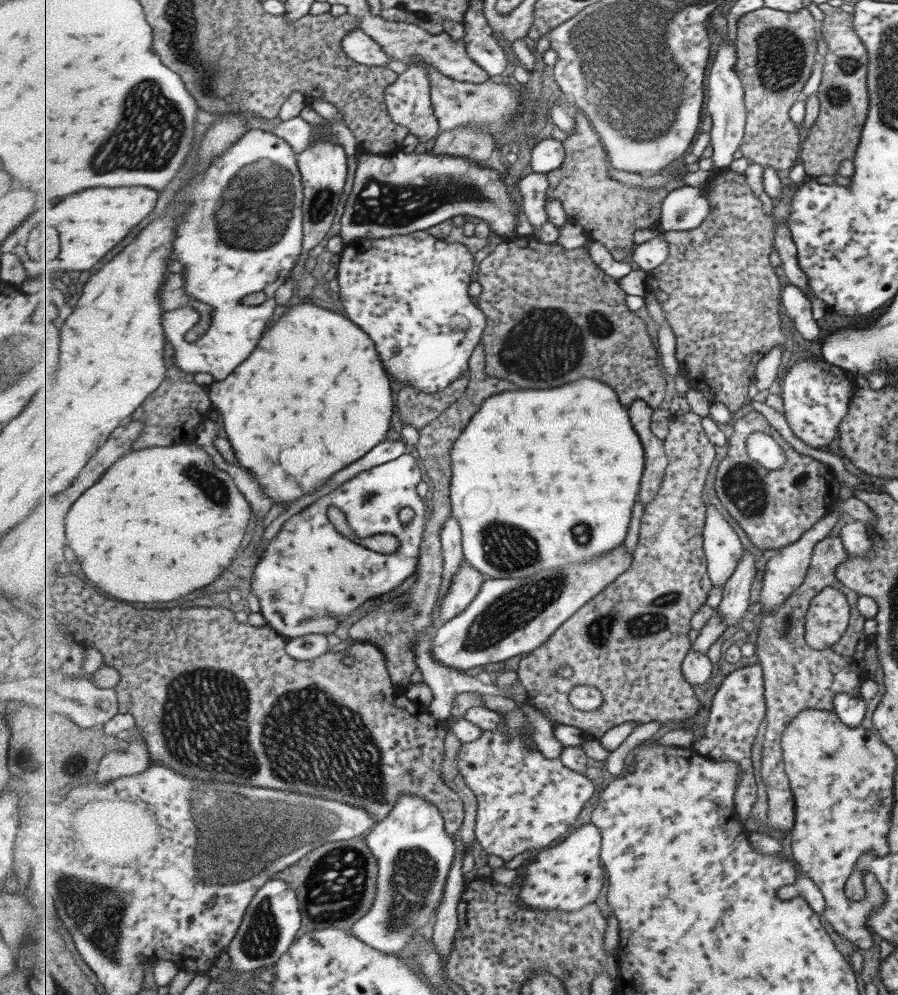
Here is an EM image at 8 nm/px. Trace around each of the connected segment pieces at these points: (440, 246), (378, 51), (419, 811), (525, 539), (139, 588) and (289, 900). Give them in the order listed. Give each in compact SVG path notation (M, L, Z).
M418 230L417 233L409 235L399 235L390 238L379 239L362 239L355 244L344 247L340 254L340 261L338 264L338 284L340 286L339 295L340 301L347 316L358 323L363 330L370 334L374 339L379 349L380 357L383 358L383 364L387 366L387 374L391 374L397 382L413 383L418 389L426 393L436 393L440 390L445 390L449 385L459 382L459 378L469 376L471 372L470 358L474 353L475 347L482 342L482 336L488 325L488 318L481 308L477 308L469 296L469 284L473 282L471 274L475 270L475 258L469 252L469 248L465 244L458 244L455 242L445 242L445 240L437 239L431 236L425 230Z
M357 27L342 40L342 50L359 65L384 67L391 58L384 48Z
M410 793L402 794L389 816L367 833L367 842L379 858L379 894L373 910L350 933L377 950L396 955L436 916L457 855L456 842L446 831L437 805Z
M593 378L579 380L575 384L567 384L567 386L551 388L551 390L505 391L490 396L487 402L483 403L474 414L461 436L454 442L451 458L453 462L450 488L452 517L455 517L461 525L465 559L479 572L493 579L532 577L543 570L565 566L565 564L575 564L575 562L587 562L591 558L619 548L627 538L627 530L629 530L631 516L633 516L633 506L637 502L637 496L641 490L641 478L643 478L643 472L646 469L646 450L642 438L635 430L628 407L619 398L614 387L607 386L607 384L593 380Z
M191 442L139 449L139 452L135 451L131 456L123 456L115 466L111 466L111 470L107 470L107 478L103 478L103 482L99 482L99 486L93 486L91 490L87 490L87 494L83 494L83 498L79 498L79 502L75 502L75 506L70 508L66 519L66 535L72 564L75 562L75 556L73 556L73 552L75 552L83 570L85 570L85 574L97 586L101 586L103 590L107 590L113 596L123 598L123 600L155 604L155 602L179 600L181 596L187 596L191 592L195 592L199 588L205 588L205 586L213 584L215 580L219 580L219 576L225 572L225 566L229 568L233 564L233 558L235 558L237 550L241 548L241 542L247 536L247 529L254 525L254 519L251 504L245 498L245 494L237 488L235 480L225 470L217 468L217 464L211 460L211 456L205 452L202 446Z
M271 880L267 886L259 889L238 933L226 948L230 957L230 970L234 972L255 970L274 965L294 944L301 930L301 907L297 894L283 880Z

